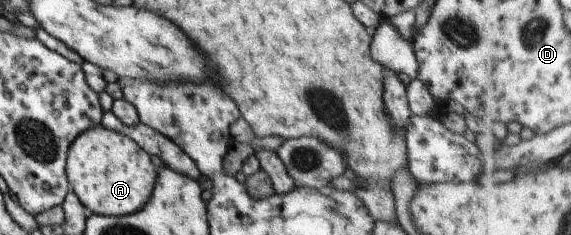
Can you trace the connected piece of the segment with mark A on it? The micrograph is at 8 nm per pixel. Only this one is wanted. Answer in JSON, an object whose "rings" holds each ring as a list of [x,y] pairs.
{"rings":[[[102,124],[74,138],[67,155],[67,178],[71,190],[93,214],[120,217],[140,211],[148,203],[156,185],[157,169],[133,139],[106,129]]]}

